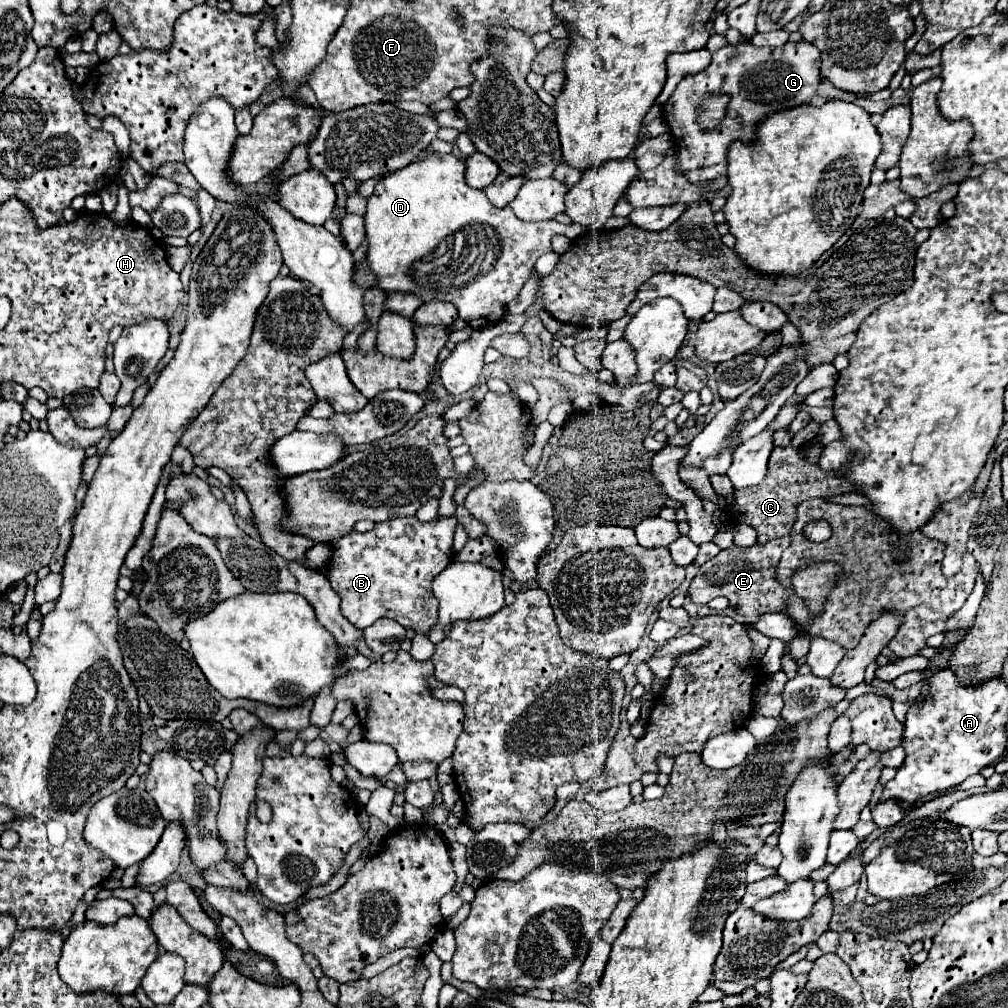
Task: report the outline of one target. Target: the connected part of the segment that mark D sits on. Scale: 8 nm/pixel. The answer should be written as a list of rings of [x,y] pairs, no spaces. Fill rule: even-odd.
[[[428,155],[424,161],[410,163],[382,177],[366,211],[366,239],[368,253],[366,263],[378,279],[378,287],[384,291],[400,291],[418,295],[424,303],[446,301],[456,305],[458,317],[472,329],[484,329],[502,319],[504,307],[512,301],[524,283],[530,279],[534,263],[540,255],[550,253],[550,239],[562,235],[562,229],[570,229],[570,239],[582,233],[578,223],[562,225],[558,221],[528,223],[518,219],[510,207],[494,207],[484,191],[468,187],[464,181],[464,161],[454,155]]]

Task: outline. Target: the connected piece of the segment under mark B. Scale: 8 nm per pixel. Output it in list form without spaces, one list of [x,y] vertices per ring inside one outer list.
[[[394,517],[382,523],[376,523],[372,531],[348,535],[330,543],[332,557],[326,569],[326,577],[332,589],[340,595],[342,615],[356,625],[358,629],[366,629],[380,617],[390,617],[398,621],[402,627],[410,627],[418,633],[428,633],[430,627],[438,621],[438,599],[432,593],[434,577],[446,569],[454,559],[452,537],[456,529],[456,517],[436,517],[428,523],[420,523],[416,517]]]

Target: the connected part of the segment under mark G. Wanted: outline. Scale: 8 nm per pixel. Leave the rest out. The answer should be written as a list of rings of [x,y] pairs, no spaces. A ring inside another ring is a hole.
[[[740,41],[738,45],[726,45],[718,51],[714,51],[712,53],[712,63],[704,71],[696,73],[694,77],[686,77],[682,83],[678,83],[678,89],[672,93],[670,101],[666,101],[666,105],[664,105],[664,119],[666,119],[674,139],[678,141],[678,145],[676,145],[678,147],[678,161],[680,161],[678,169],[686,171],[686,177],[694,183],[710,181],[714,191],[726,187],[728,185],[728,179],[726,179],[726,151],[728,151],[728,145],[734,139],[750,141],[754,137],[754,125],[764,115],[770,115],[778,109],[810,103],[810,99],[816,93],[818,83],[820,83],[820,53],[808,41],[798,41],[798,43],[788,41],[780,47],[754,47],[750,41]],[[710,93],[728,93],[730,103],[728,103],[728,109],[726,109],[726,119],[712,133],[704,133],[696,125],[694,107],[704,95],[710,95]]]

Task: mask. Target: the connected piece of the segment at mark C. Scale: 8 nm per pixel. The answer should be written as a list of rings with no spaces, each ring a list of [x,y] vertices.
[[[794,447],[774,449],[768,461],[768,473],[764,481],[754,489],[734,491],[734,505],[730,511],[732,519],[744,521],[746,525],[754,527],[760,543],[768,543],[772,539],[788,535],[796,507],[802,501],[806,501],[806,497],[830,497],[830,495],[854,491],[854,485],[850,485],[850,481],[842,481],[840,477],[834,477],[834,473],[822,471],[818,465],[808,465],[804,457],[806,453],[802,449],[794,449]]]

